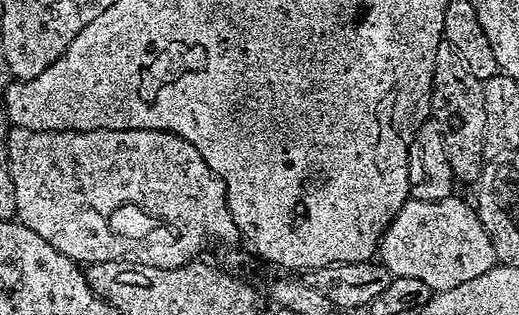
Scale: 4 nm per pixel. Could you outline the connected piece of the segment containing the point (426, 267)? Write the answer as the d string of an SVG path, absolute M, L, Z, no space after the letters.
M459 195L441 201L405 201L380 239L378 261L393 277L419 279L438 293L458 287L458 283L466 283L498 264L480 216Z

